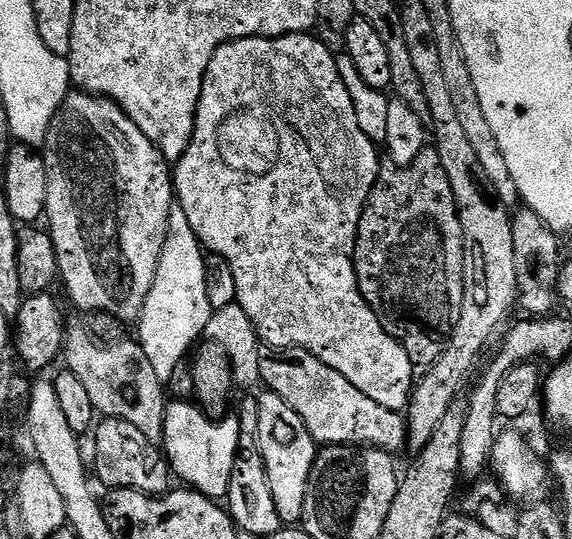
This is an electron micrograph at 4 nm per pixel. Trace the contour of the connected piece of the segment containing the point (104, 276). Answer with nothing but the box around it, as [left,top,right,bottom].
[44,90,176,325]

